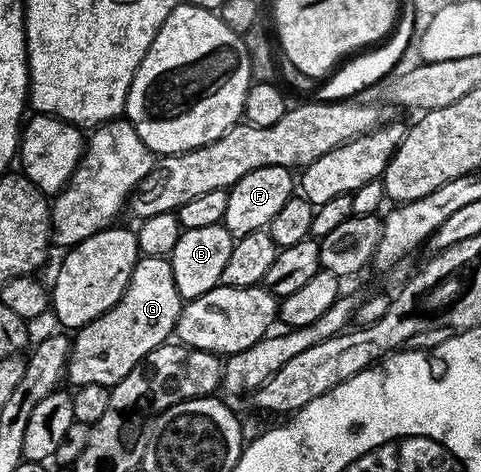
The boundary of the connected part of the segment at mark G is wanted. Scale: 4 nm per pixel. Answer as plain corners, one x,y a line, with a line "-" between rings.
142,256
116,306
73,333
65,379
71,380
74,386
118,384
124,374
136,367
149,352
171,339
177,329
183,303
182,295
176,290
176,278
172,278
169,259
164,256

